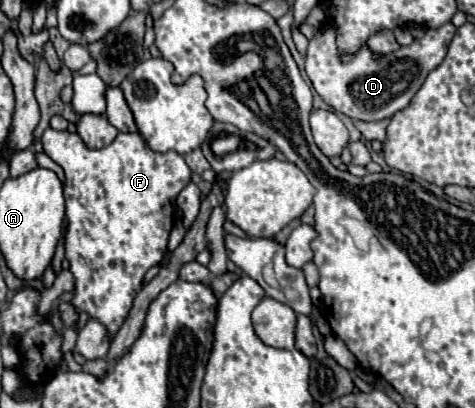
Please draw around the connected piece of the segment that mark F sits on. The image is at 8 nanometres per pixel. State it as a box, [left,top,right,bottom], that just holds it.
[42,128,192,336]

